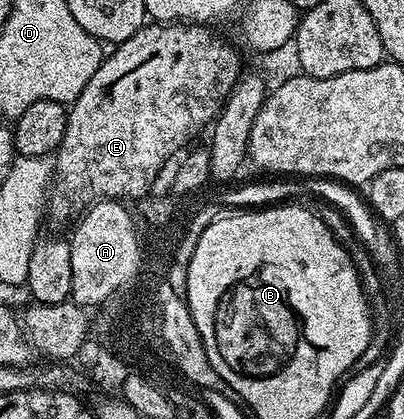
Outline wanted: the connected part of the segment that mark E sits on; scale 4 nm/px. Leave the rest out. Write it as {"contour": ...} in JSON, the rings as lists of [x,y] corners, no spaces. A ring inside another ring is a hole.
{"contour":[[[155,22],[153,25],[144,25],[132,37],[128,37],[122,43],[113,48],[114,51],[103,58],[102,64],[92,73],[92,81],[84,85],[84,89],[73,103],[69,104],[68,114],[66,116],[66,132],[62,138],[62,144],[58,147],[56,154],[53,156],[54,177],[52,186],[48,192],[48,211],[54,214],[58,219],[66,219],[69,215],[77,216],[86,210],[91,201],[103,199],[113,199],[115,201],[137,201],[151,190],[154,178],[158,175],[158,170],[173,157],[177,156],[183,150],[182,146],[201,129],[202,126],[209,124],[211,120],[221,111],[223,103],[234,90],[234,86],[240,78],[238,71],[238,55],[222,39],[217,39],[213,35],[211,28],[206,25],[196,23],[160,23]]]}

